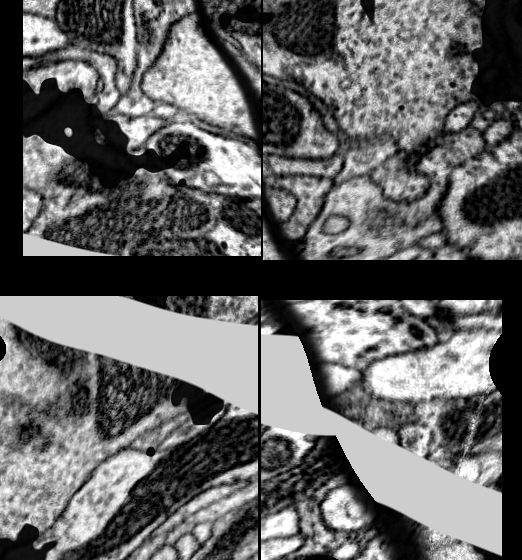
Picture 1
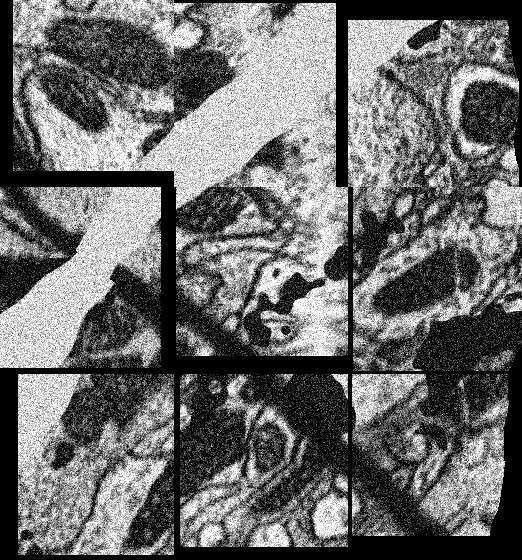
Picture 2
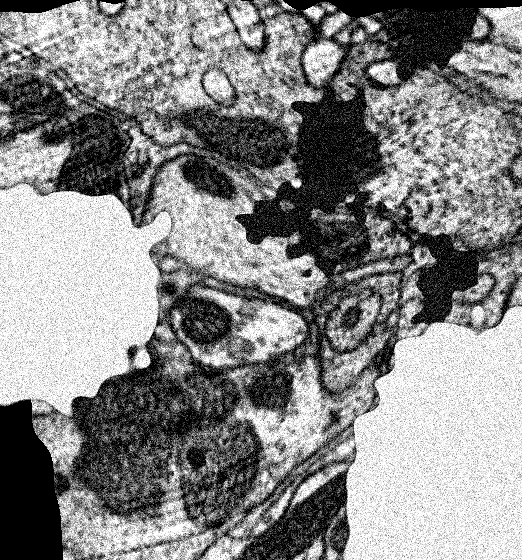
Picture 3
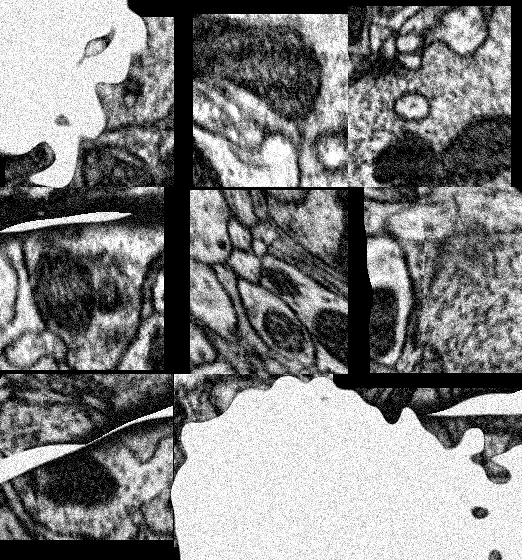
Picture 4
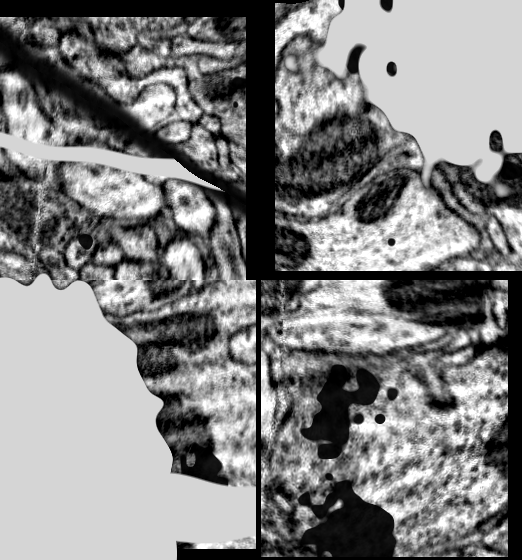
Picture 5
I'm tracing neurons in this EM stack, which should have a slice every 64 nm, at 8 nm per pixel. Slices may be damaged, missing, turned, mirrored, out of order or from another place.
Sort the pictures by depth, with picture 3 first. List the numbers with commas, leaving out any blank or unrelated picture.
3, 1, 2, 5, 4

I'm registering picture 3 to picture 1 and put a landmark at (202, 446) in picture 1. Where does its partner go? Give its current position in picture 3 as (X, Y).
(275, 535)

